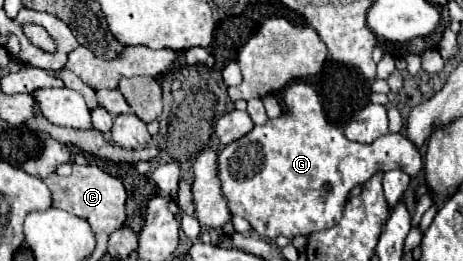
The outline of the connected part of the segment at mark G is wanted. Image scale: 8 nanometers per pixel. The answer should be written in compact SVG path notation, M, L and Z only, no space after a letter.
M302 81L288 85L282 99L286 109L280 117L268 119L264 125L256 125L250 133L232 141L218 153L218 179L228 209L232 215L244 217L260 237L276 239L278 235L284 235L288 239L294 239L296 235L310 235L334 227L336 219L340 219L340 215L344 213L348 193L356 185L364 185L374 173L378 173L378 169L390 171L398 163L398 167L410 177L416 177L420 173L420 151L404 135L390 133L376 139L376 143L372 145L348 141L336 125L328 123L318 93Z

